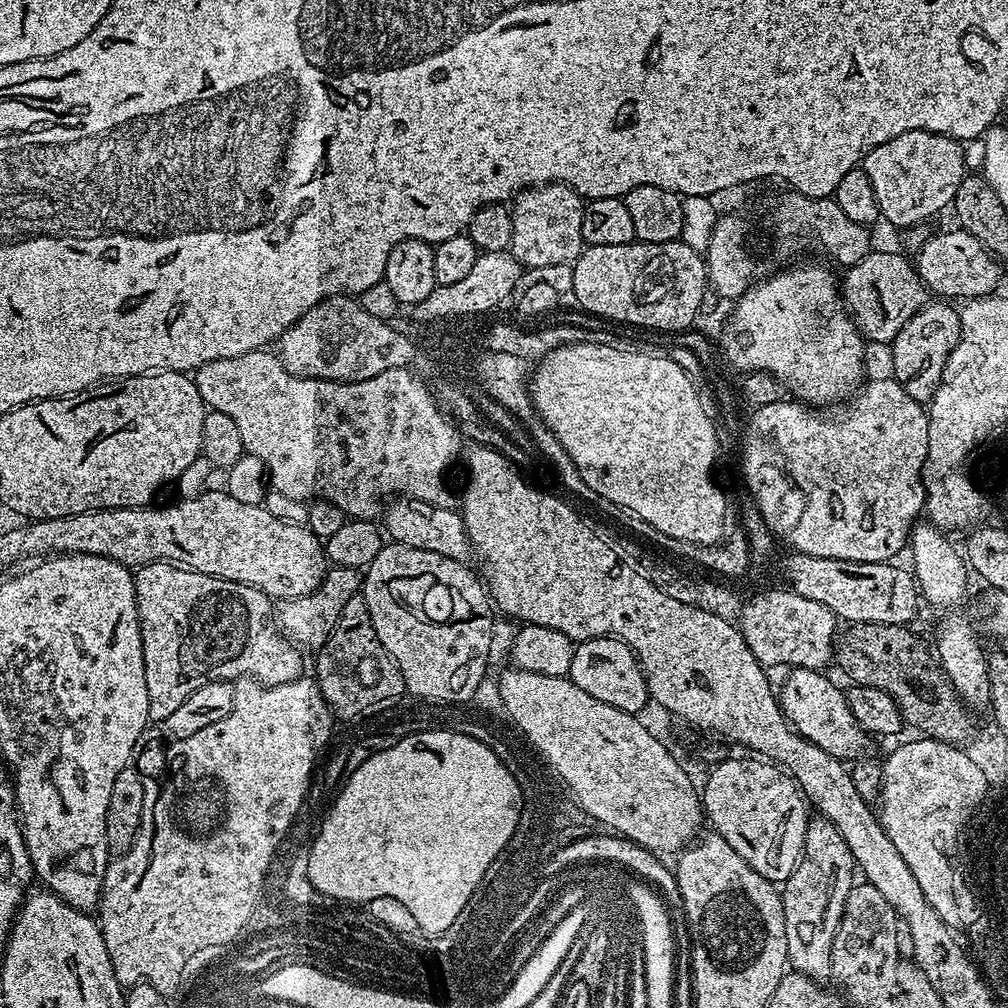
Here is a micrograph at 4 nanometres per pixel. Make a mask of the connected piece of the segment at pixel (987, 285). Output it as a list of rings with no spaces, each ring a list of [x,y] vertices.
[[[953,227],[953,232],[940,232],[932,236],[914,256],[914,267],[920,276],[920,282],[929,293],[937,292],[937,297],[964,296],[975,298],[991,296],[1000,284],[1001,261],[993,256],[987,248],[974,238],[974,234],[965,232],[963,228]]]

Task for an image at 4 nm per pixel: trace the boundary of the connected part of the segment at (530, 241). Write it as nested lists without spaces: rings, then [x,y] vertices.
[[[542,184],[519,192],[510,204],[513,258],[525,269],[575,262],[586,247],[582,238],[584,206],[585,201],[566,184]]]

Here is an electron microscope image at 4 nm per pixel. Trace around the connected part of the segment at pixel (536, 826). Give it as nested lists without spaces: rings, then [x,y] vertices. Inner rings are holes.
[[[498,650],[493,651],[490,657],[490,675],[486,676],[481,682],[476,695],[477,701],[481,701],[481,708],[492,712],[492,720],[484,720],[480,724],[472,720],[466,720],[463,724],[460,724],[460,730],[476,740],[482,740],[484,744],[490,745],[494,750],[494,754],[497,754],[499,760],[514,774],[524,795],[524,806],[520,809],[518,826],[515,827],[514,834],[510,836],[506,846],[494,858],[496,862],[496,898],[498,900],[506,898],[506,902],[510,902],[510,906],[520,908],[518,912],[529,912],[532,917],[535,917],[543,903],[540,896],[542,890],[540,887],[535,886],[535,882],[538,881],[540,876],[539,869],[541,865],[562,846],[583,837],[601,833],[608,820],[601,824],[599,821],[600,816],[593,814],[592,808],[587,808],[584,805],[584,800],[580,800],[580,792],[576,792],[576,788],[572,788],[572,784],[568,784],[568,776],[564,776],[560,773],[560,768],[553,766],[552,756],[548,756],[548,752],[544,752],[544,748],[540,748],[540,744],[536,744],[536,740],[532,740],[532,736],[528,736],[528,728],[523,728],[520,725],[520,720],[516,720],[512,716],[512,708],[508,708],[508,700],[504,700],[504,675],[507,672],[525,673],[526,668],[505,661],[501,662],[502,656],[499,652]]]

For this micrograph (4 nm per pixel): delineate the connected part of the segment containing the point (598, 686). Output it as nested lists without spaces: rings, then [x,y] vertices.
[[[599,636],[593,640],[579,641],[567,677],[574,682],[574,686],[598,698],[598,702],[606,702],[606,706],[614,706],[623,712],[640,714],[643,713],[643,708],[650,704],[648,683],[640,668],[640,661],[626,641],[618,640],[614,636]]]

